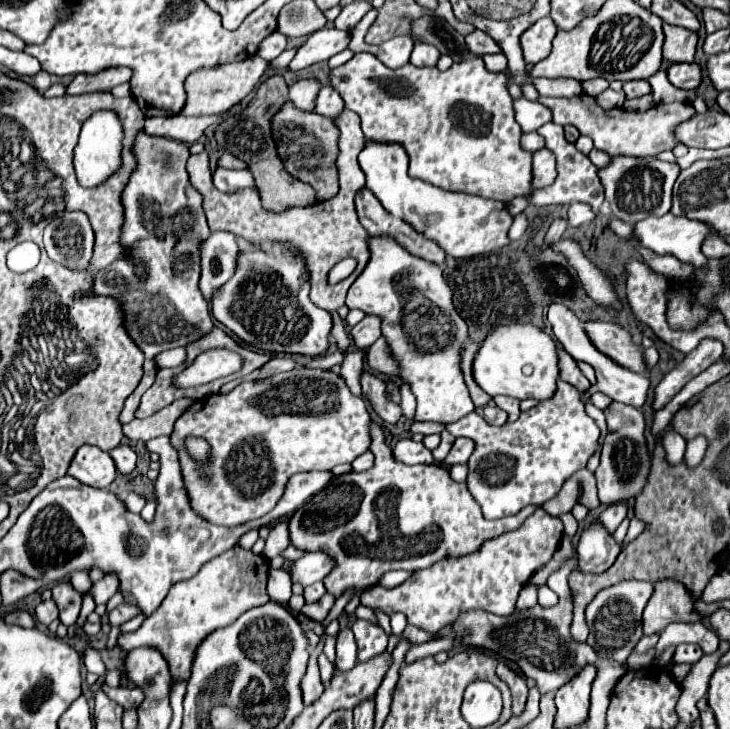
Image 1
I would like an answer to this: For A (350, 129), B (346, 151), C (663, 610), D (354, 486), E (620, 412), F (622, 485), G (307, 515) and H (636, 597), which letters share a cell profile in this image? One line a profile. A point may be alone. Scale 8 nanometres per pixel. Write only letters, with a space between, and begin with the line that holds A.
A B
C
D G
E F
H

